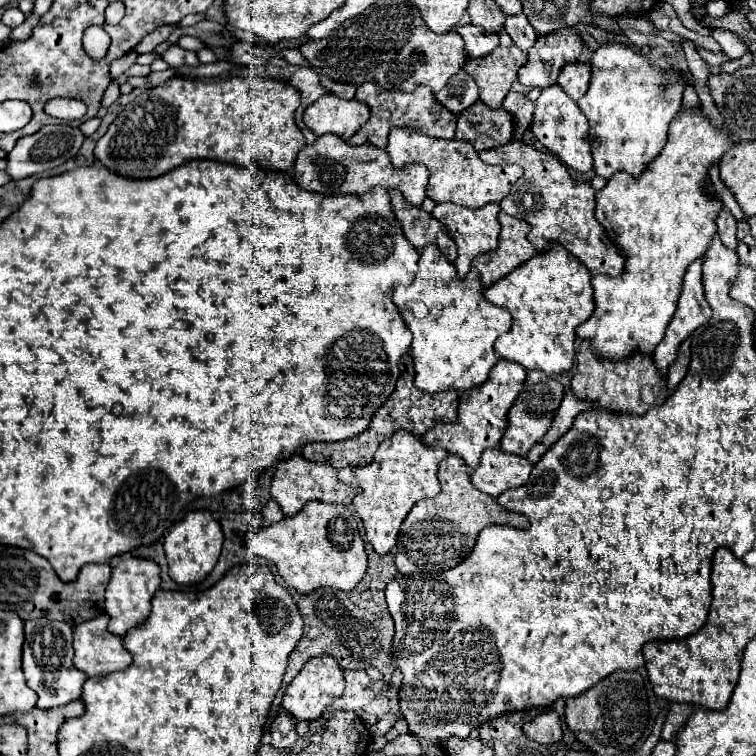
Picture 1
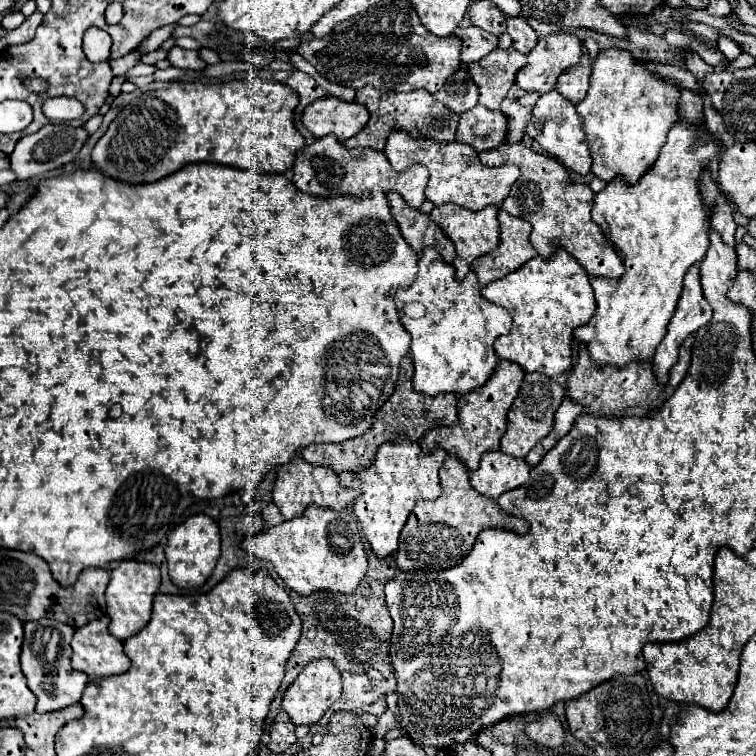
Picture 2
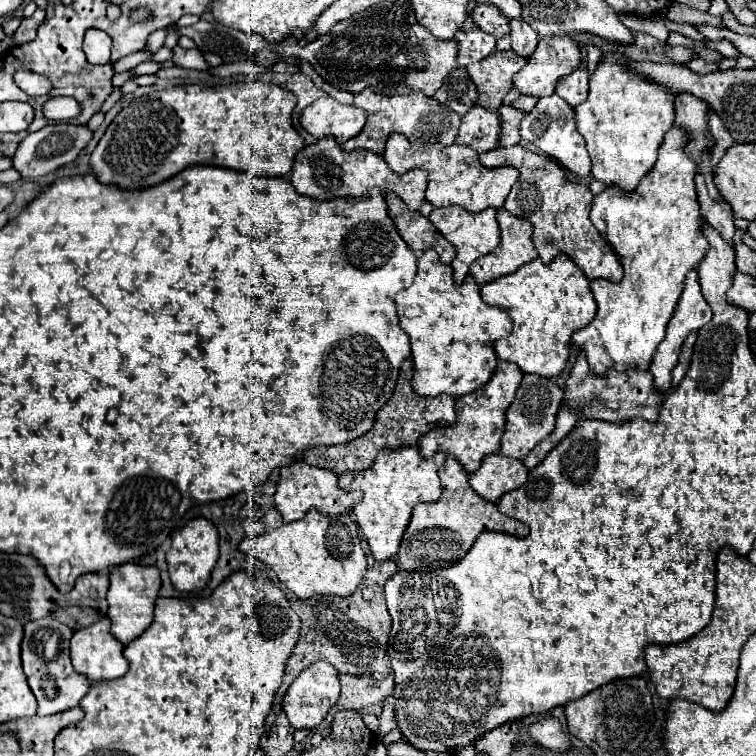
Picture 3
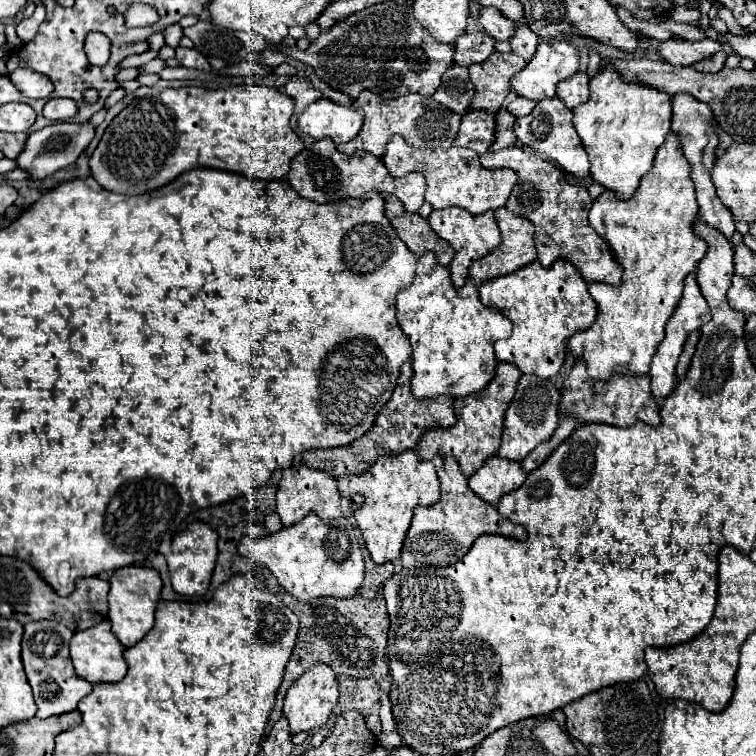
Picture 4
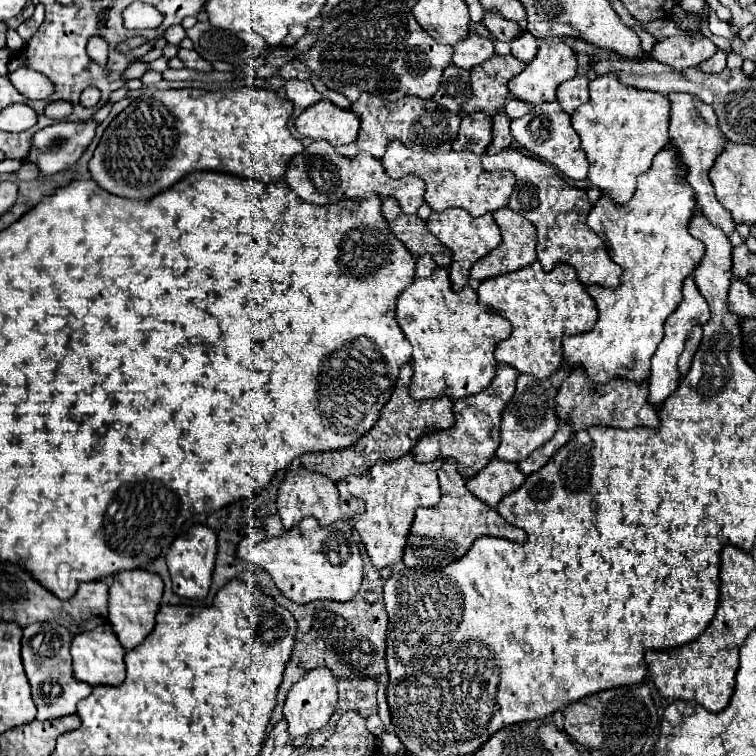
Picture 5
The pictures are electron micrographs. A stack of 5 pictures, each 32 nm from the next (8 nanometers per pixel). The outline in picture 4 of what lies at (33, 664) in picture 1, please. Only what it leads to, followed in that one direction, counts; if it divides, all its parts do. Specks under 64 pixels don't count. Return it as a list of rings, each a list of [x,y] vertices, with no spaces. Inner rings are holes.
[[[40,620],[30,622],[24,626],[24,638],[22,638],[22,662],[28,676],[28,684],[34,692],[34,702],[38,706],[38,718],[50,718],[60,716],[66,712],[76,710],[76,704],[92,692],[92,684],[84,682],[82,678],[76,678],[72,660],[68,654],[72,632],[66,626],[60,626],[60,622],[52,620]]]

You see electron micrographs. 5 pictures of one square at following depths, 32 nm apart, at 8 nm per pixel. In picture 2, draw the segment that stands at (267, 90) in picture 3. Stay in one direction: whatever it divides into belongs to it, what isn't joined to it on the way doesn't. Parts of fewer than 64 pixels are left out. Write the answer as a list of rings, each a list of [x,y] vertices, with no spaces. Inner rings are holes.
[[[258,78],[256,80],[244,80],[244,82],[232,80],[232,82],[226,82],[226,84],[200,84],[200,82],[178,84],[178,82],[174,82],[168,88],[144,92],[144,94],[136,96],[128,106],[124,106],[120,110],[120,114],[114,118],[114,122],[108,126],[106,134],[94,146],[94,150],[92,150],[92,162],[94,162],[94,168],[100,170],[106,178],[114,178],[114,180],[126,182],[126,184],[150,184],[150,182],[156,182],[156,180],[166,178],[166,176],[174,174],[176,170],[180,170],[182,166],[192,164],[192,162],[212,162],[212,164],[222,164],[222,166],[252,170],[256,174],[284,174],[284,172],[288,172],[292,168],[292,162],[296,158],[296,152],[304,148],[304,138],[300,136],[300,132],[296,130],[294,120],[292,120],[296,106],[298,106],[298,98],[296,98],[296,94],[292,94],[292,90],[288,90],[286,86],[280,86],[280,84],[260,82]]]

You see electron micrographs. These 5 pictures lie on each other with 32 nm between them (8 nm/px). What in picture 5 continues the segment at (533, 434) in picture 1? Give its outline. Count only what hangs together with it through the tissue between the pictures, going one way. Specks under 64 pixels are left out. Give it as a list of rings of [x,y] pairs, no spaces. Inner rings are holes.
[[[526,374],[518,376],[516,392],[502,412],[500,446],[494,454],[498,460],[520,462],[554,436],[558,426],[556,426],[556,414],[552,414],[552,398],[556,398],[556,388],[550,384],[548,378],[538,380],[538,378],[528,378]]]

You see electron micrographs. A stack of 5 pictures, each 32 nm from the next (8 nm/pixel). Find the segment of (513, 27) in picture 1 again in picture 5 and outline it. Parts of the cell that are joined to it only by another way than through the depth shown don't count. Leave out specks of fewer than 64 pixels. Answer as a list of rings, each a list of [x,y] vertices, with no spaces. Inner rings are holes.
[[[524,32],[524,34],[520,34],[520,38],[512,40],[510,46],[512,46],[512,56],[518,58],[520,62],[524,62],[524,64],[532,62],[532,58],[538,52],[536,38],[532,38],[532,34],[528,34],[528,32]]]

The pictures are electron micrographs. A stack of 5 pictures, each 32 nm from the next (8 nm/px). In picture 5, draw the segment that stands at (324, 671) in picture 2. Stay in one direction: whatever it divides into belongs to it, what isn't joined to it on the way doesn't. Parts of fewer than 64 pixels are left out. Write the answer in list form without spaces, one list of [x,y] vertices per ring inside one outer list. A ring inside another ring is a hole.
[[[316,668],[312,674],[304,674],[304,678],[300,678],[300,682],[296,682],[296,686],[292,686],[292,690],[288,692],[288,698],[284,702],[284,718],[288,722],[290,738],[306,736],[312,730],[324,728],[336,710],[336,700],[338,700],[336,678],[332,678],[330,670]]]

